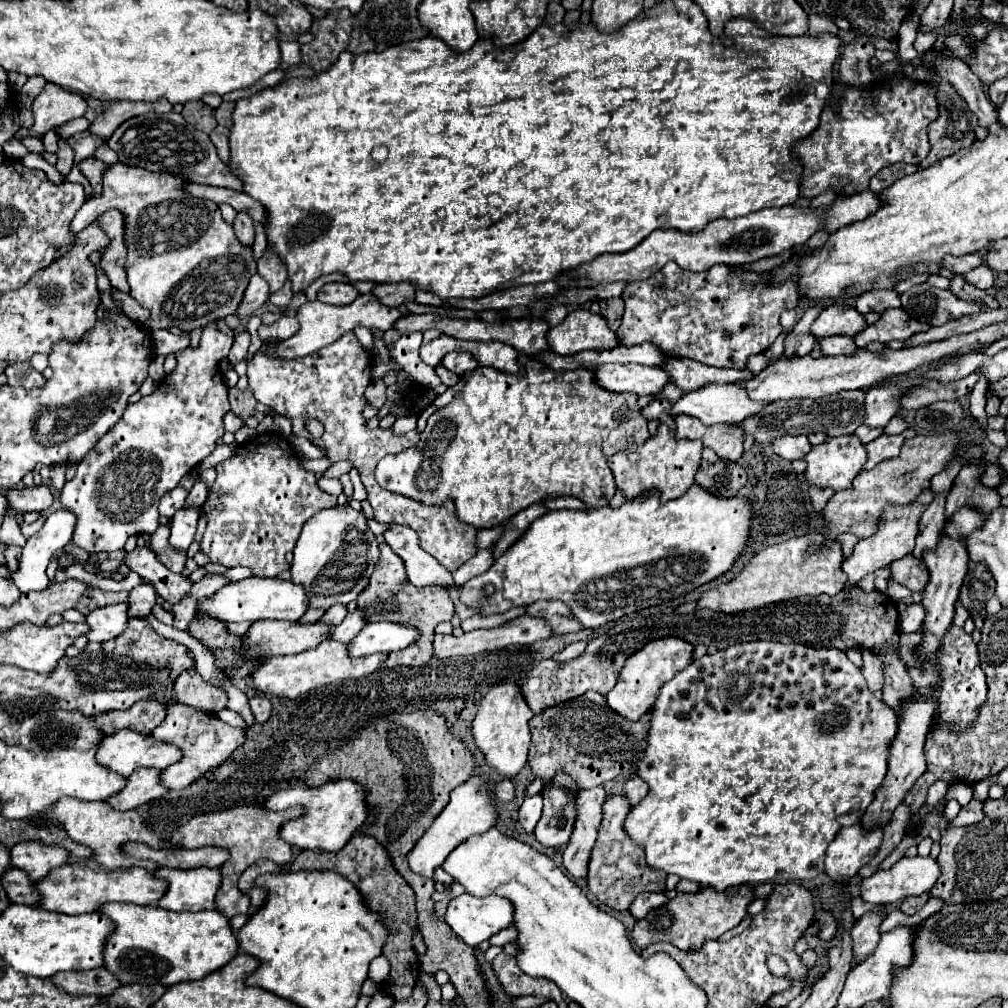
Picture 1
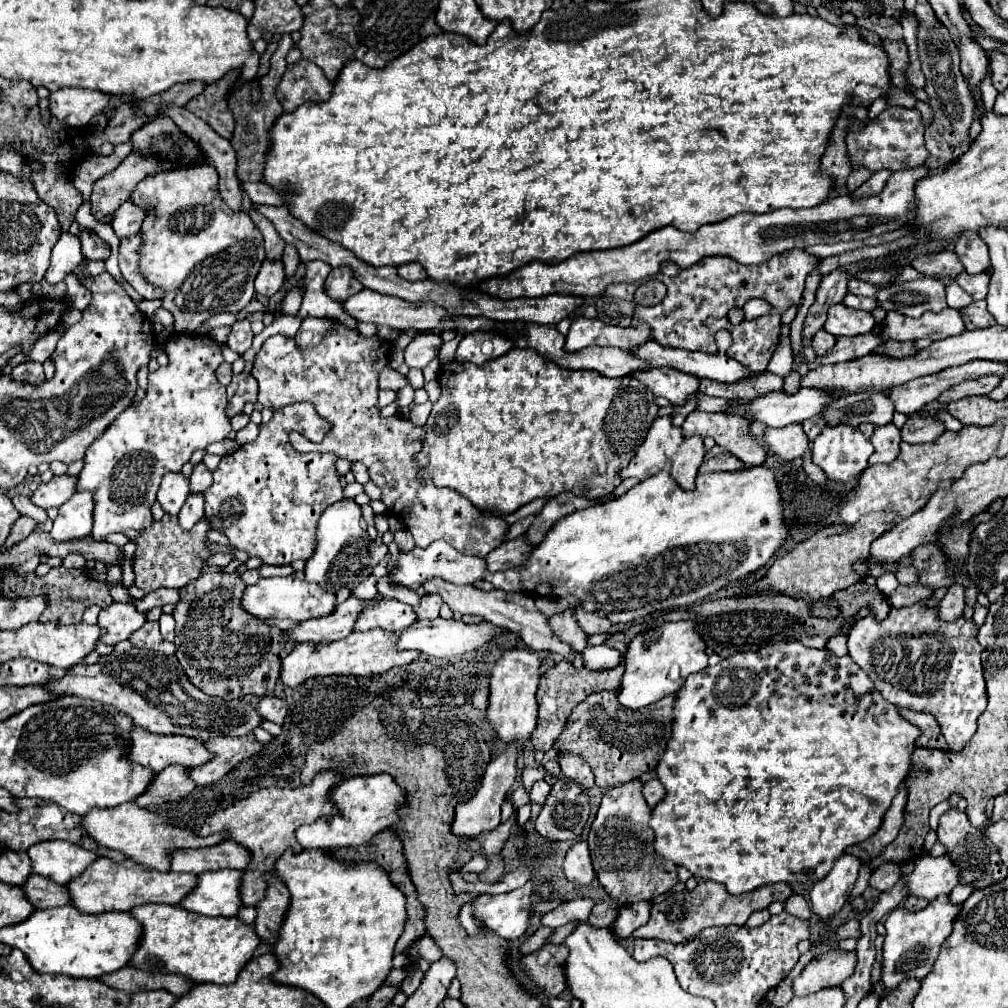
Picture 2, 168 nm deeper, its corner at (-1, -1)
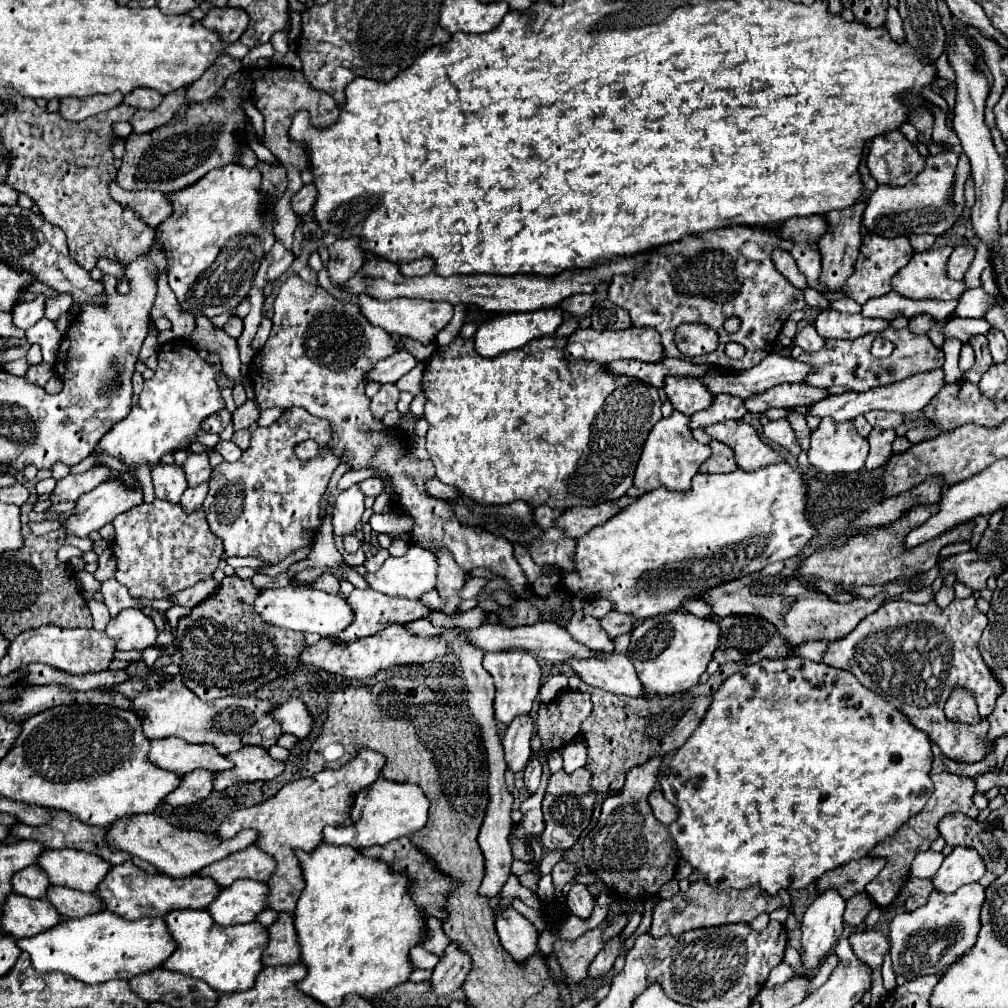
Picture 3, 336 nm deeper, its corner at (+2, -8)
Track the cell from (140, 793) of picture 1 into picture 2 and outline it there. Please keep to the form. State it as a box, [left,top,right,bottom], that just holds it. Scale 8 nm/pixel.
[135,764,195,808]

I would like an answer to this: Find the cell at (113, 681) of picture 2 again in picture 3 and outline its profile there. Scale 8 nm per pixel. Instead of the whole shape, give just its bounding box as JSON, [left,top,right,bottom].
[102,661,282,755]

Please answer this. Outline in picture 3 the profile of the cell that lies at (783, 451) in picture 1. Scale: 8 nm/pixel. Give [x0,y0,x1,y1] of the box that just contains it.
[764,419,800,457]

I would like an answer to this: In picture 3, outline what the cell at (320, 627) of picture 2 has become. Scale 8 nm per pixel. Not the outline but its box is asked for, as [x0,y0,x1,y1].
[330,589,430,643]

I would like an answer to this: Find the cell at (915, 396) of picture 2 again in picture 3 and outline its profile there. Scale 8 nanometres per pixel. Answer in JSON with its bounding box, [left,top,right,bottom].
[959,343,975,373]

